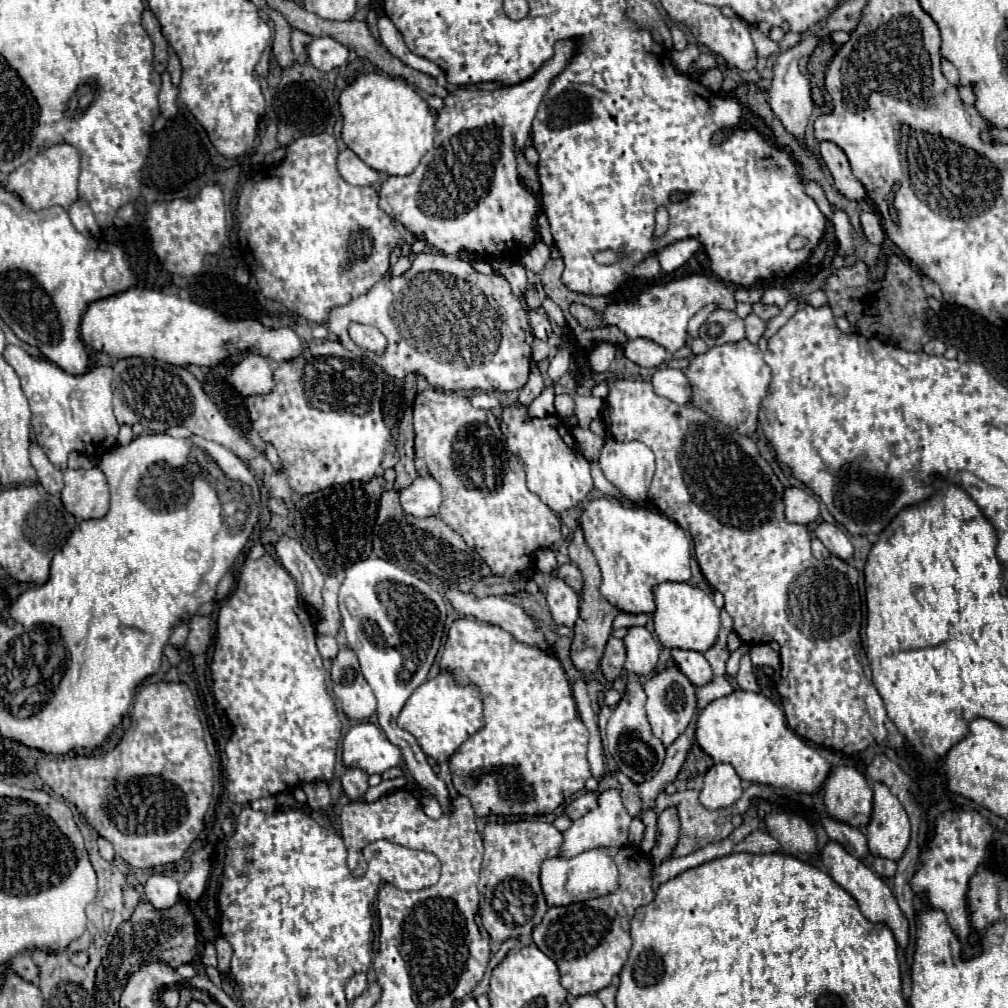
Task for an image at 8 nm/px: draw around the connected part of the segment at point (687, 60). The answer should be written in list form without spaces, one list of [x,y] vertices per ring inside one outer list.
[[[690,43],[684,51],[674,51],[674,49],[670,51],[670,59],[672,59],[672,63],[674,63],[676,69],[682,71],[682,73],[688,73],[690,63],[692,63],[698,55],[700,55],[700,47],[694,45],[694,43]]]

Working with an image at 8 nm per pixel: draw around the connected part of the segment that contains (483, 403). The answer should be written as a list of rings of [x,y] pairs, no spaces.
[[[488,393],[472,395],[470,401],[472,401],[474,407],[480,407],[480,409],[500,409],[502,407],[502,403],[494,395],[488,395]]]

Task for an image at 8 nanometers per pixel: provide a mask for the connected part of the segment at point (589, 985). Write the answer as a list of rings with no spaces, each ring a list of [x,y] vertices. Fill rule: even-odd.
[[[624,845],[614,855],[620,871],[620,887],[612,895],[574,903],[568,907],[550,907],[540,925],[534,927],[536,947],[548,955],[560,971],[562,987],[578,997],[598,993],[612,985],[612,979],[620,975],[628,951],[630,951],[630,921],[640,905],[648,905],[654,899],[652,887],[652,857],[640,847]]]

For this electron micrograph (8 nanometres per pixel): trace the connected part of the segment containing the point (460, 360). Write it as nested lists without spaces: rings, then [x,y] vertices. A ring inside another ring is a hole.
[[[444,253],[416,255],[412,267],[402,277],[384,277],[366,295],[354,299],[344,307],[332,309],[328,327],[346,349],[356,351],[356,355],[370,357],[384,369],[384,373],[402,379],[408,373],[416,371],[424,375],[430,385],[440,387],[444,391],[480,389],[480,391],[510,393],[510,391],[522,389],[530,375],[534,335],[532,335],[530,321],[524,307],[510,293],[510,283],[504,279],[500,271],[494,271],[492,275],[482,275],[470,263],[460,261],[454,255],[452,257]],[[350,321],[376,327],[388,339],[386,351],[382,355],[376,355],[376,353],[368,355],[364,349],[360,349],[348,337]]]

